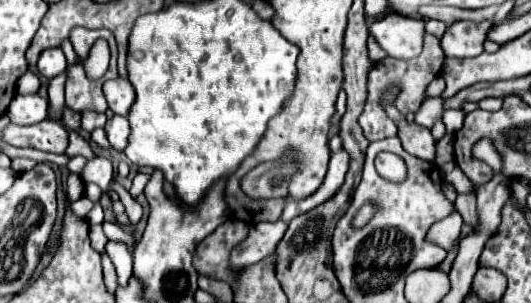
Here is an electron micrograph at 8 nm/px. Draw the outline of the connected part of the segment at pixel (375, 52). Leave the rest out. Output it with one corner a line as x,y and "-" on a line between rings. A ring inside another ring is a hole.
372,36
368,37
367,48
369,58
374,61
380,61
387,57
387,53
376,43
375,39

